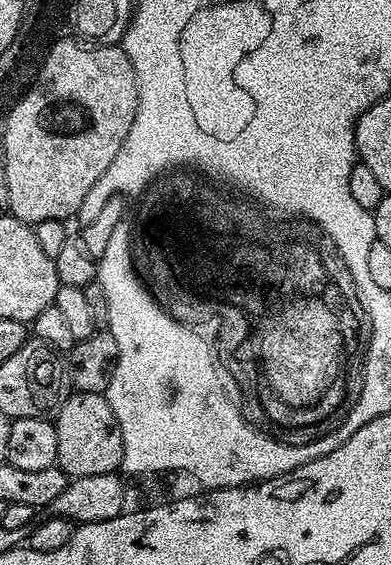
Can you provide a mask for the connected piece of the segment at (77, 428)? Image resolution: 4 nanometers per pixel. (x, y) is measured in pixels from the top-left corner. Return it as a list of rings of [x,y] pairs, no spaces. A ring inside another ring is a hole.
[[[75,391],[68,394],[53,419],[57,429],[57,465],[69,477],[116,474],[123,466],[123,438],[106,394]]]

